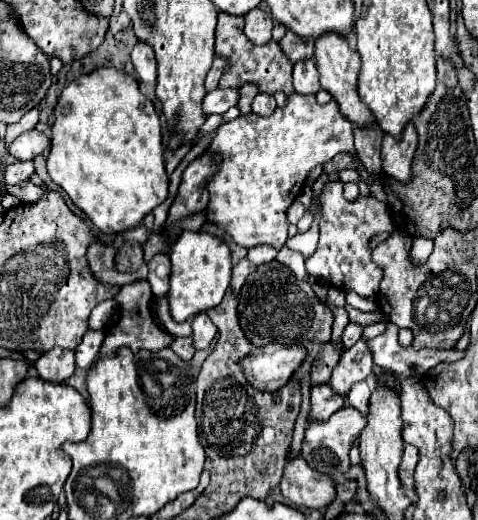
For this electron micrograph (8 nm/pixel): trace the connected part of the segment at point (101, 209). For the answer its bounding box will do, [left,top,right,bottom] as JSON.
[48,67,168,233]

